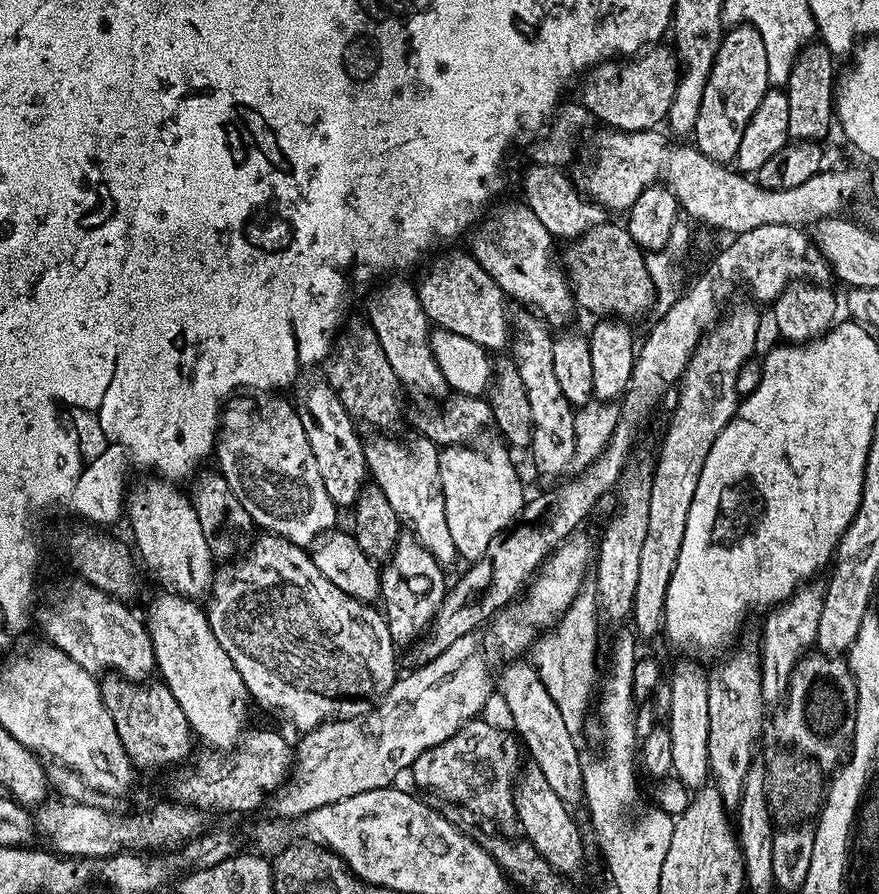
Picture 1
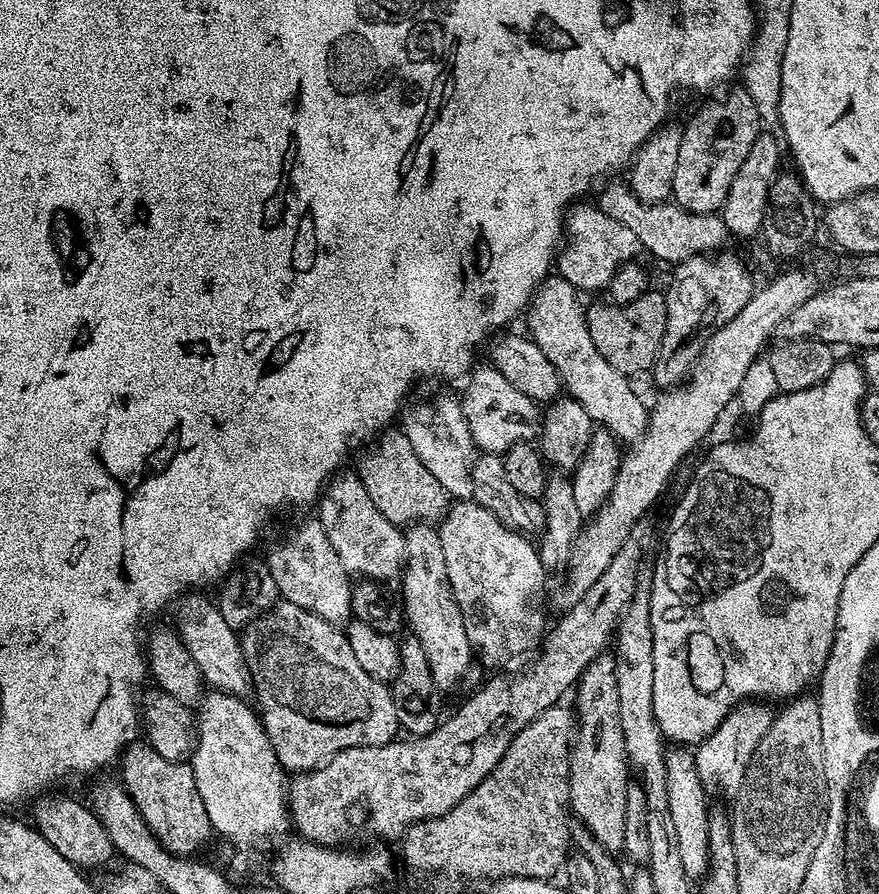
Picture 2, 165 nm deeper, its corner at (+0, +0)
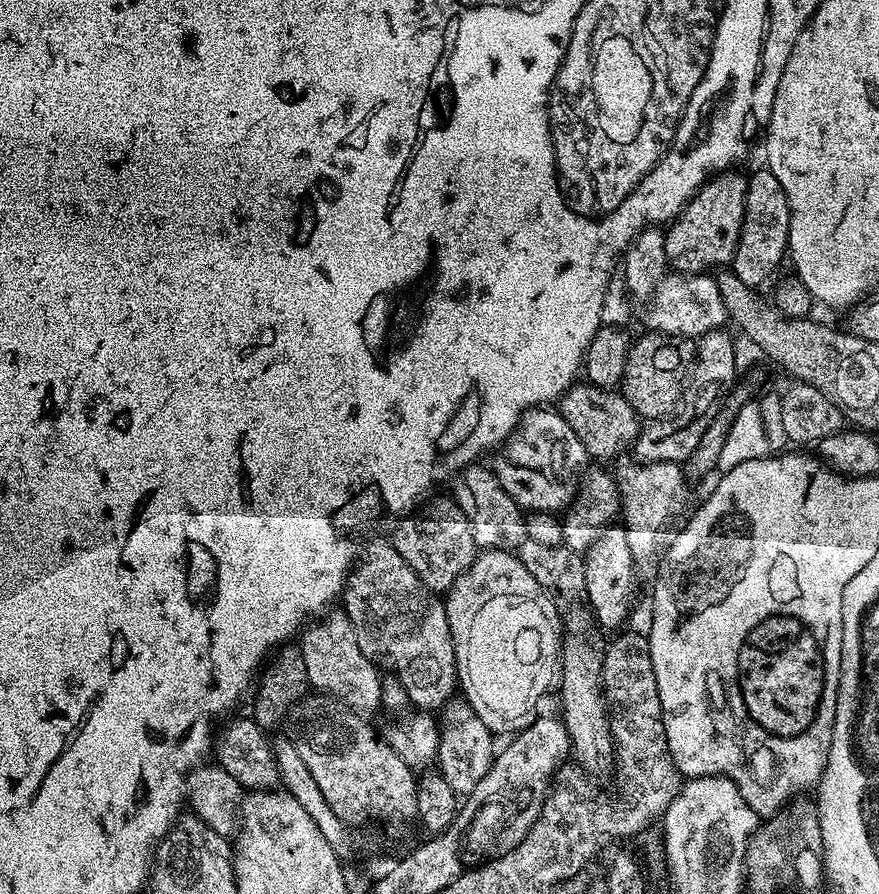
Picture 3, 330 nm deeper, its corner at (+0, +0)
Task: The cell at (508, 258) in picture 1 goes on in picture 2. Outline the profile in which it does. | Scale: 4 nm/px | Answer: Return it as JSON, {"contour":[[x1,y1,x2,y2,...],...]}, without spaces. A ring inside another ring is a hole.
{"contour":[[559,274,549,275,540,283,526,309,527,331,542,354,554,362,567,395,582,402,586,414,590,414,592,421,602,426,603,431,631,446,648,429,649,405,636,397,633,381,614,370,614,366,598,354,598,346,594,346,594,338,590,338,586,308,580,305,580,299,581,293,570,281]]}

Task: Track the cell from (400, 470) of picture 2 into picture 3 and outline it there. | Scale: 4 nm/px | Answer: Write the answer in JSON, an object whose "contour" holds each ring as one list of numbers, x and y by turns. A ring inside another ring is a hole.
{"contour":[[452,498,435,500,428,502,433,504,425,503,425,508,421,507,415,514,405,515,390,535,390,543,398,550,398,554,402,554,402,558,406,558,410,570,418,574,418,578,429,590,444,594,474,562,478,547,474,530,456,502]]}

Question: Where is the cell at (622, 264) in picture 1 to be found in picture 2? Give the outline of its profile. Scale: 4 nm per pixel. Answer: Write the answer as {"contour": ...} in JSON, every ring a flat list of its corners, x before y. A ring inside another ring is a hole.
{"contour":[[647,290,632,304,622,305,605,302,587,309,590,338,598,346,598,354,614,366,622,375,636,378,639,372,651,369,660,356,660,343,666,330,666,302,663,291],[656,360,656,362,655,362],[653,363,653,364,652,364],[652,364,652,365,651,365]]}

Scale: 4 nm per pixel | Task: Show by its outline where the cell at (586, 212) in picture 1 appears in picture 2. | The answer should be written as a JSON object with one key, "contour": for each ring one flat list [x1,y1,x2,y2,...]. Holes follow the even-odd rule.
{"contour":[[576,202,566,212,566,243,558,256,558,272,581,293,607,289,622,265,635,261,641,251,638,238,630,226,622,226,618,218,610,218,595,203]]}

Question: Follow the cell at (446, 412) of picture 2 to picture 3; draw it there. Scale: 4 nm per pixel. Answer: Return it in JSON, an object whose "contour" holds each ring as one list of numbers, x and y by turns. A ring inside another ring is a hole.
{"contour":[[483,463,468,465,453,481,452,498,466,516,471,529,474,530,477,547,493,551,513,551,519,549,521,542,527,539,526,521,523,509,502,490,491,467,483,468]]}

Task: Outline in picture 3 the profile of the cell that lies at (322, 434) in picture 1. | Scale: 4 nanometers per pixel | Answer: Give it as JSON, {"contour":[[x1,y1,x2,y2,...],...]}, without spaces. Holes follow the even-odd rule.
{"contour":[[387,539,372,540,365,548,363,545,362,555,353,564,352,571,348,574,348,582,344,586,342,610,354,626,358,650,362,650,362,654,366,654,366,658,373,664,398,678,409,695,413,709,432,714,453,699,458,688,456,659,443,599,422,583,418,574,410,570,406,558,402,558,402,554,398,554,398,550]]}

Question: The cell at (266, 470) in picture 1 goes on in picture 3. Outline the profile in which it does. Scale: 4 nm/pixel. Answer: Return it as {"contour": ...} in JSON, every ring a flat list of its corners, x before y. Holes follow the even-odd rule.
{"contour":[[343,610,327,613,313,628,305,627,304,641,298,644,302,658,306,662,308,683,313,689,321,688,332,696,337,696,341,705,347,706,357,714,377,711,380,705,381,673,377,665,358,650,358,638,354,638,354,626],[325,619,325,620,324,620],[324,620,324,621,323,621],[308,628,308,629,307,629],[377,672,377,673,376,673]]}

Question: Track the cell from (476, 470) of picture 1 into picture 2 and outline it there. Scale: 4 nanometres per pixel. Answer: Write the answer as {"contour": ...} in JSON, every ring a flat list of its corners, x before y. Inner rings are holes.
{"contour":[[471,499,453,503,438,529,446,558,446,574,449,575,453,596,465,619,467,637,479,659,481,656,488,664,500,664,519,652,531,653,539,649,546,635,544,612,540,609,540,591,544,588,546,573,537,545,531,544,527,535,509,528,494,513]]}

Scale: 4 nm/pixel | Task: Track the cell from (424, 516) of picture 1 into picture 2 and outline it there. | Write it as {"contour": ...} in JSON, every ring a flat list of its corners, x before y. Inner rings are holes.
{"contour":[[432,524,411,525,405,531,407,558,402,573,404,616,411,624,413,635,422,642,431,674,439,691,452,689,474,660,474,649,466,633,457,600,453,596,449,575,446,574,446,558,442,551,439,529]]}

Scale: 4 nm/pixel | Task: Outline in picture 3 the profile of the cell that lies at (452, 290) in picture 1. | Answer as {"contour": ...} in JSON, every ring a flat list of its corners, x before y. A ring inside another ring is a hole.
{"contour":[[589,382,573,383,558,401,559,414,570,424,589,457,596,462,612,460,624,447,631,445,642,431,641,417,619,391,597,388]]}

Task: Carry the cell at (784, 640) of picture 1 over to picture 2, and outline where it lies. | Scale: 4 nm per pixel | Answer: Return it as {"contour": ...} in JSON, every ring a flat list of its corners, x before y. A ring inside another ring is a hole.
{"contour":[[741,702,728,713,728,716,714,730,714,734,710,734,695,749,696,769,700,775,700,781,704,784,704,790,708,794,714,793,715,788,729,788,735,790,740,787,744,771,748,768,748,763,752,760,754,750,758,750,758,742,762,742,762,738,766,734,766,730,770,730,772,725,773,709,768,709,769,705,764,702]]}

